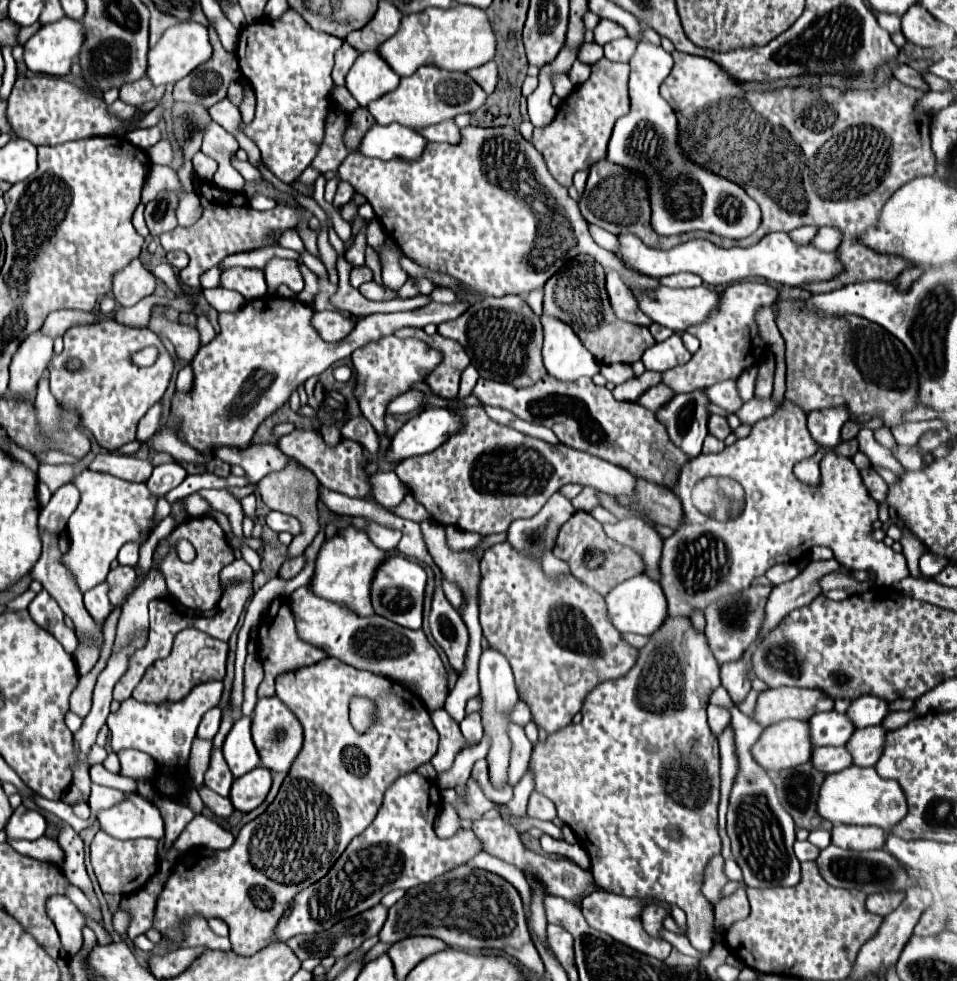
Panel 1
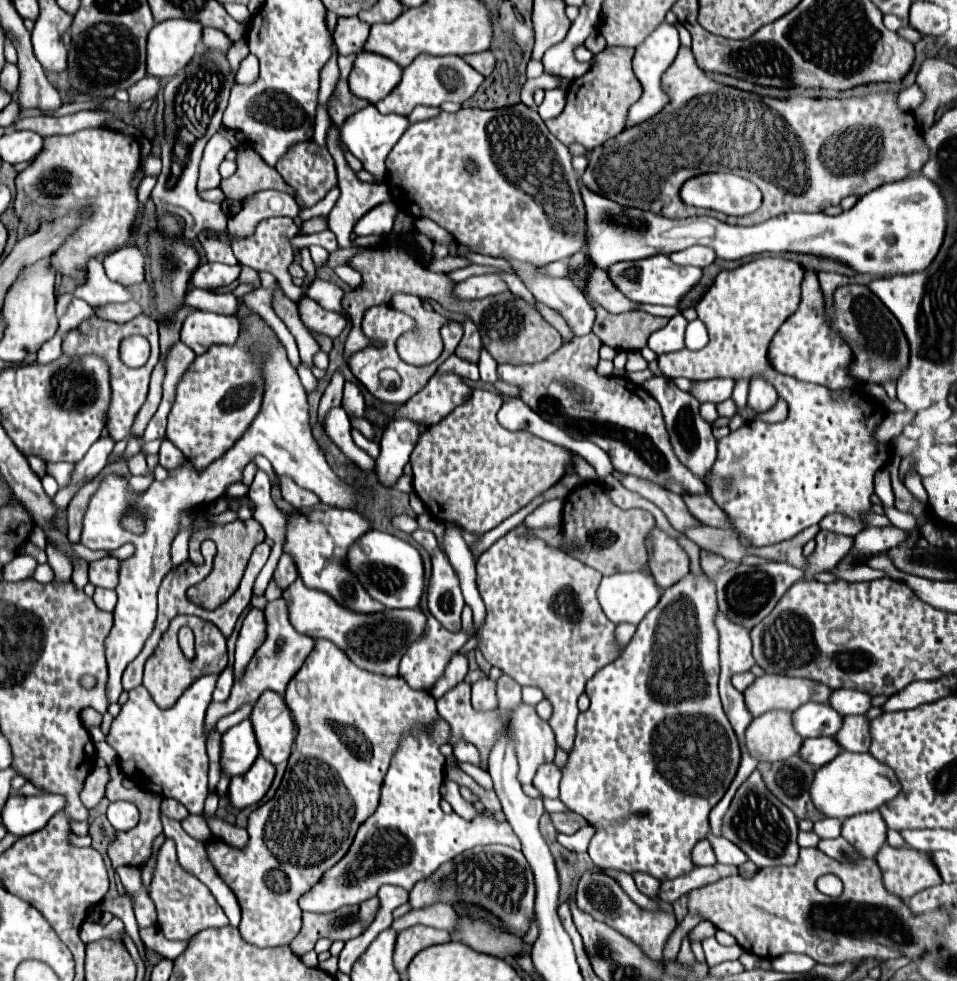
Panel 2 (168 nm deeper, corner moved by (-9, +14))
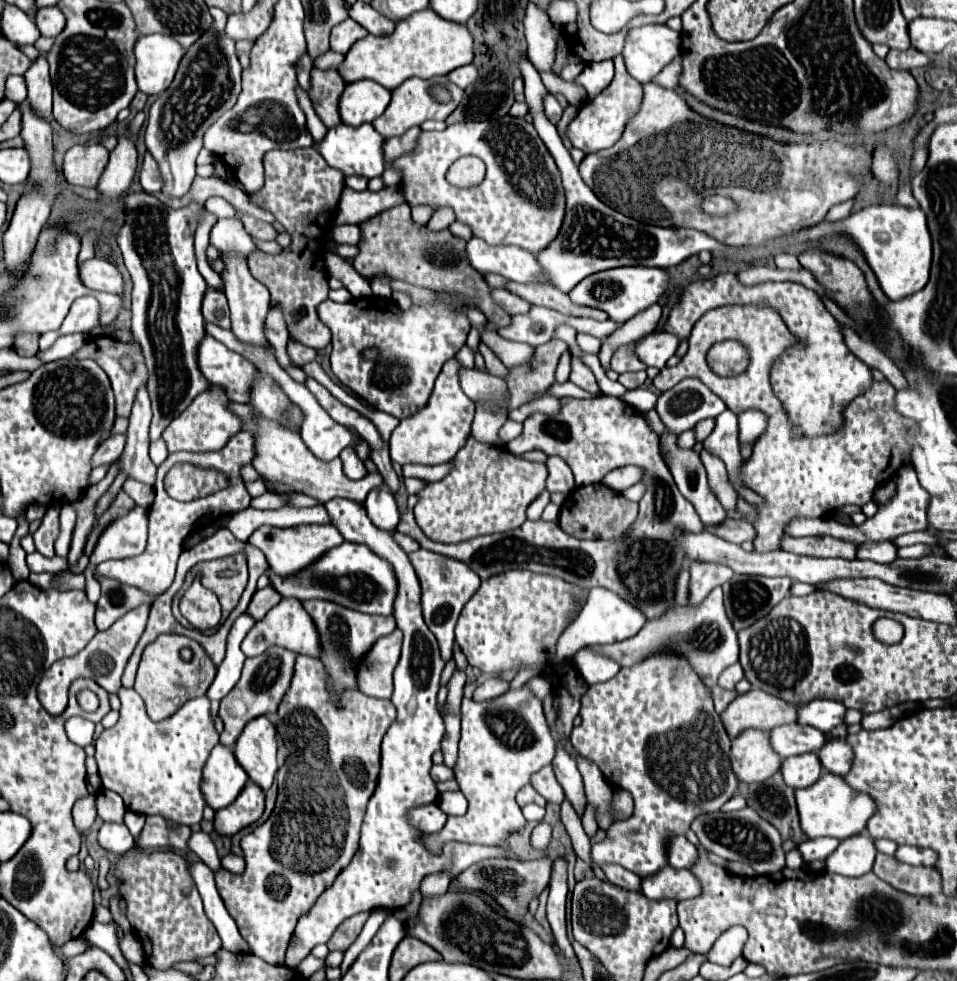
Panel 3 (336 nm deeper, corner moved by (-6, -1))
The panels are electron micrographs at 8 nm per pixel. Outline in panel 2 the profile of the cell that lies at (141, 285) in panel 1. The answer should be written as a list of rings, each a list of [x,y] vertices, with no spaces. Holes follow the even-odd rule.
[[[123,246],[103,258],[103,268],[109,280],[123,286],[141,284],[145,280],[145,256],[135,246]]]

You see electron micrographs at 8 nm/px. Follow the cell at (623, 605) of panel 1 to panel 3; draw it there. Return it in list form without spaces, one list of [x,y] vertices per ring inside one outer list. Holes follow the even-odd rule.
[[[602,587],[590,589],[584,609],[558,640],[556,661],[569,660],[582,647],[588,647],[588,645],[604,645],[604,643],[616,643],[616,641],[630,639],[644,627],[644,623],[646,623],[646,617],[632,603],[626,603],[622,597]]]

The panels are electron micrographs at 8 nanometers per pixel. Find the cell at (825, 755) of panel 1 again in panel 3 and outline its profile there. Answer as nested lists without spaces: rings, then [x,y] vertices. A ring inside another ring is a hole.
[[[816,753],[796,755],[796,757],[782,761],[780,773],[782,773],[786,785],[790,785],[794,789],[802,789],[802,787],[810,787],[812,783],[818,781],[818,777],[822,775],[822,763]]]

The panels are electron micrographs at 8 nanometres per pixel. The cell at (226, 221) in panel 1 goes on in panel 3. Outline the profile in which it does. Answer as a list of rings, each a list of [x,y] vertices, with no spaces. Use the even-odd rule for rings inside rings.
[[[244,215],[241,220],[245,230],[258,241],[274,241],[278,235],[278,231],[272,225],[268,225],[268,229],[266,229],[266,225],[262,221],[253,217]]]

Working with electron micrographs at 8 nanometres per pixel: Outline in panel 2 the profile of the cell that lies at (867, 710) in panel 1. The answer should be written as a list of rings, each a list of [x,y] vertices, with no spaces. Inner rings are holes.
[[[841,688],[841,690],[833,690],[827,704],[837,710],[841,716],[847,714],[865,714],[871,708],[871,696],[859,690],[849,690],[849,688]]]

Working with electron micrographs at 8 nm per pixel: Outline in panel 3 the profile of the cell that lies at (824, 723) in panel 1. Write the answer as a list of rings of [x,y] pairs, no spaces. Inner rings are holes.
[[[790,723],[790,725],[772,729],[770,741],[776,753],[780,753],[782,757],[792,757],[792,755],[818,751],[826,743],[826,735],[816,727]]]

